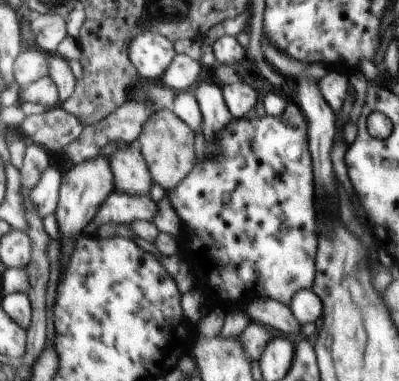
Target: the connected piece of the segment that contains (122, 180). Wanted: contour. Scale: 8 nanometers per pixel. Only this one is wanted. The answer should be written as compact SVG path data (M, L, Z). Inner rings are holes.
M136 142L124 145L116 153L109 155L108 163L111 164L112 175L115 176L116 190L126 195L150 196L154 181Z

